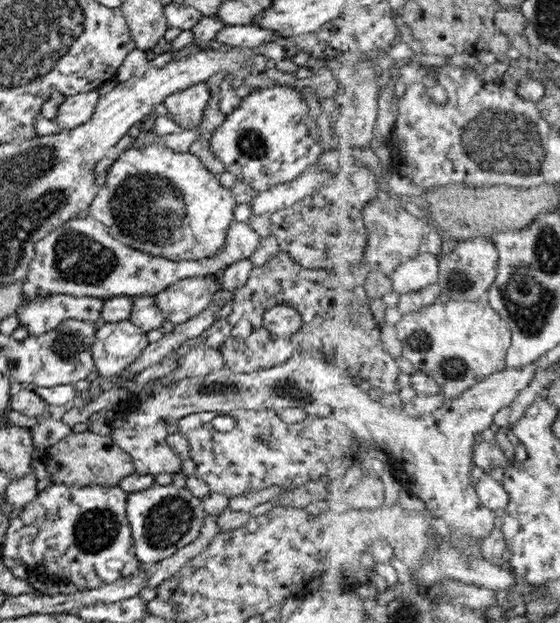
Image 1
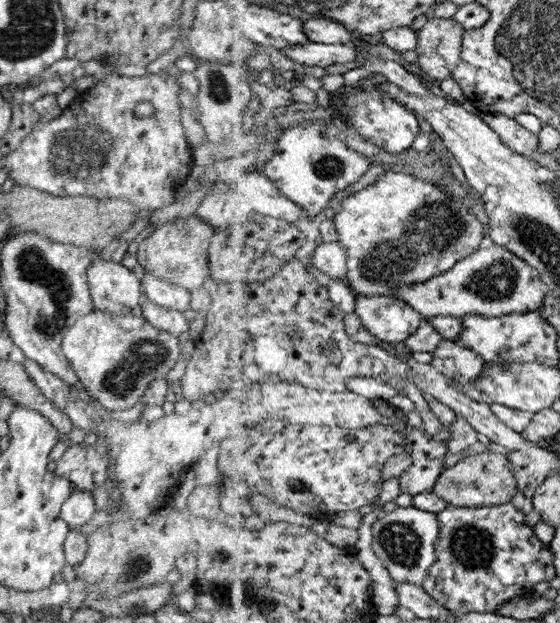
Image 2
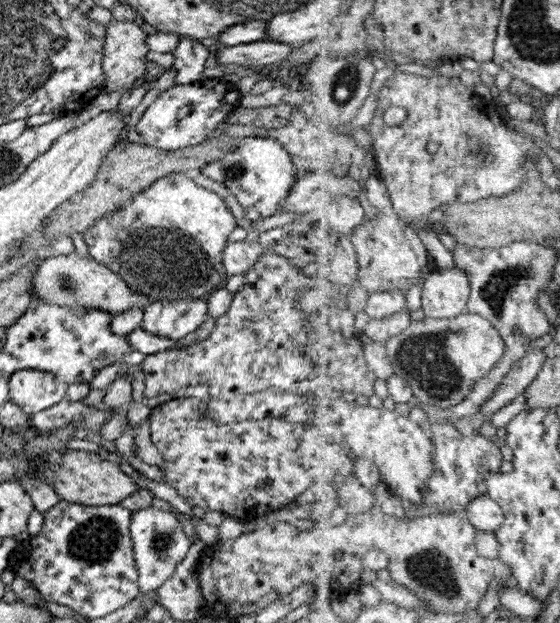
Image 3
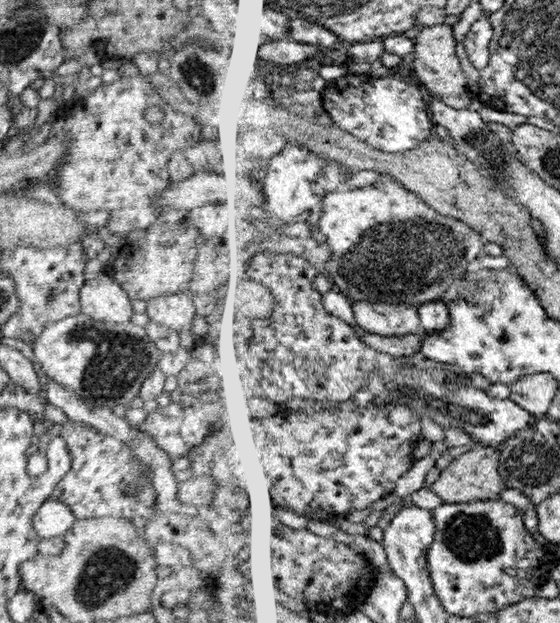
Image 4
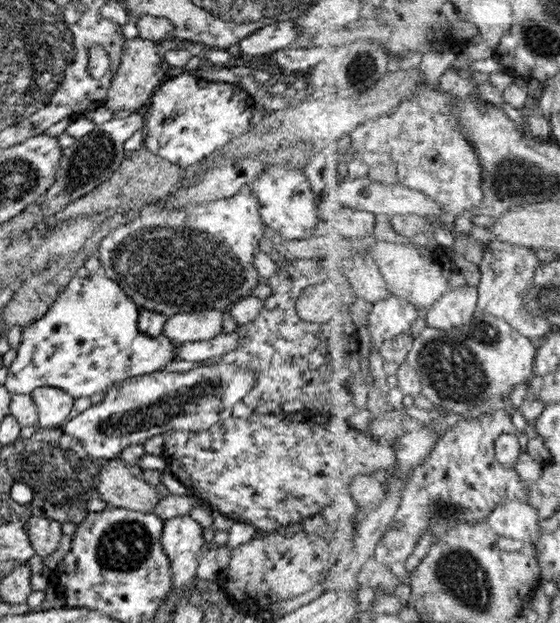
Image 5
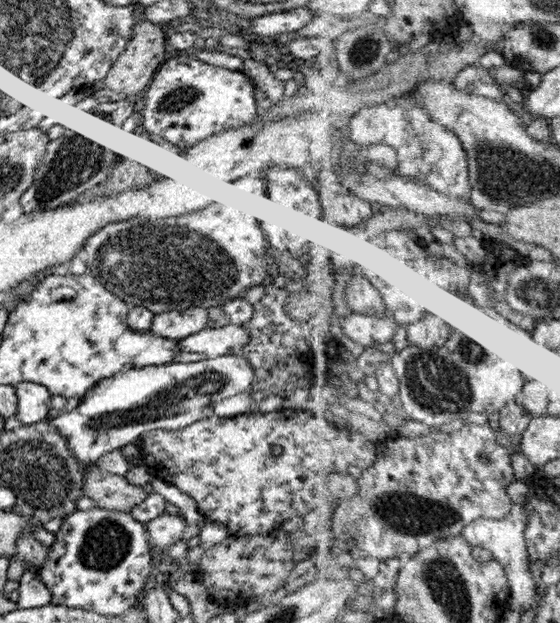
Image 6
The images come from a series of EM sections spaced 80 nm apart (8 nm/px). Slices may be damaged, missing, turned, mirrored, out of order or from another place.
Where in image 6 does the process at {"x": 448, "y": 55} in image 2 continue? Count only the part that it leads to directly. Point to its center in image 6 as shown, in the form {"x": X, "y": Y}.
{"x": 134, "y": 70}

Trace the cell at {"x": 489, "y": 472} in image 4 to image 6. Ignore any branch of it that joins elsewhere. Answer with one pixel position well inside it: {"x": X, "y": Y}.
{"x": 113, "y": 492}

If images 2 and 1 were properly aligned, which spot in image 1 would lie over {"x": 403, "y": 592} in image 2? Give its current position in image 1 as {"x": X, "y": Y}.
{"x": 166, "y": 572}

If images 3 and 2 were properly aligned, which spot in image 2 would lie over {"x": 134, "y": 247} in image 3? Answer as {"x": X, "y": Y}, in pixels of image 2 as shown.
{"x": 425, "y": 247}

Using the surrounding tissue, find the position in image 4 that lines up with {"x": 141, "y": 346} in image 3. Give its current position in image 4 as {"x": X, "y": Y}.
{"x": 425, "y": 346}

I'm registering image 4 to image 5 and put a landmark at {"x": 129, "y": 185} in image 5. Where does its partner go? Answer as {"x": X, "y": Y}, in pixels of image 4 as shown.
{"x": 447, "y": 175}

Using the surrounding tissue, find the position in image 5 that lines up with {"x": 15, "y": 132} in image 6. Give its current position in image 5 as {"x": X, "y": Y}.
{"x": 27, "y": 137}

